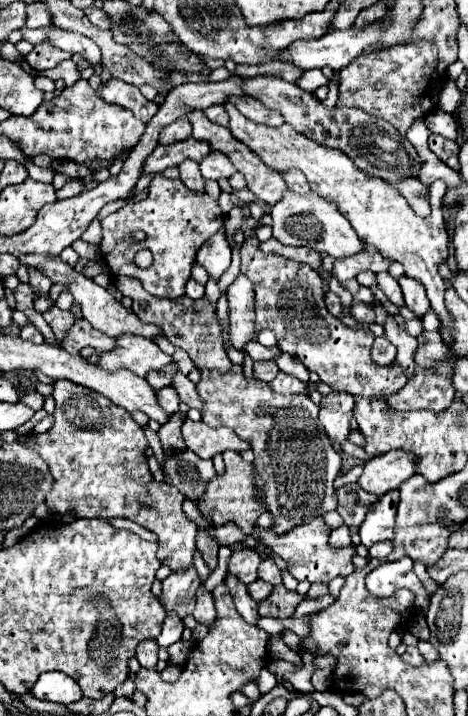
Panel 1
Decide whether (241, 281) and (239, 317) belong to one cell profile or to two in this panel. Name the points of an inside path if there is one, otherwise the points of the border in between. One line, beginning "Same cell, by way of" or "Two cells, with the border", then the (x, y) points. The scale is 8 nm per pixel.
Same cell, by way of (241, 299)

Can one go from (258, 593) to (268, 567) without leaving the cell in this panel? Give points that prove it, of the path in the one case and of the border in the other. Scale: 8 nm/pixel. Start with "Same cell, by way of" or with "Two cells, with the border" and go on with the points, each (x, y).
Two cells, with the border (258, 579), (263, 580), (264, 582), (268, 582), (268, 584), (271, 584), (273, 587)

